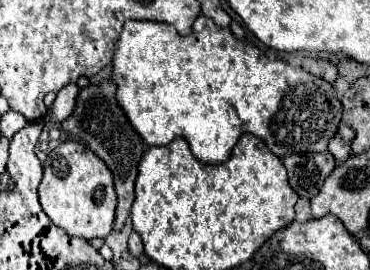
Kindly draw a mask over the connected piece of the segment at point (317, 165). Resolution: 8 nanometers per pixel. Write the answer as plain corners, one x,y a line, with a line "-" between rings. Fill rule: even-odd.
307,153
307,155
289,155
283,159
289,173
289,185
299,197
311,199
319,193
323,181
335,169
335,159
331,153

